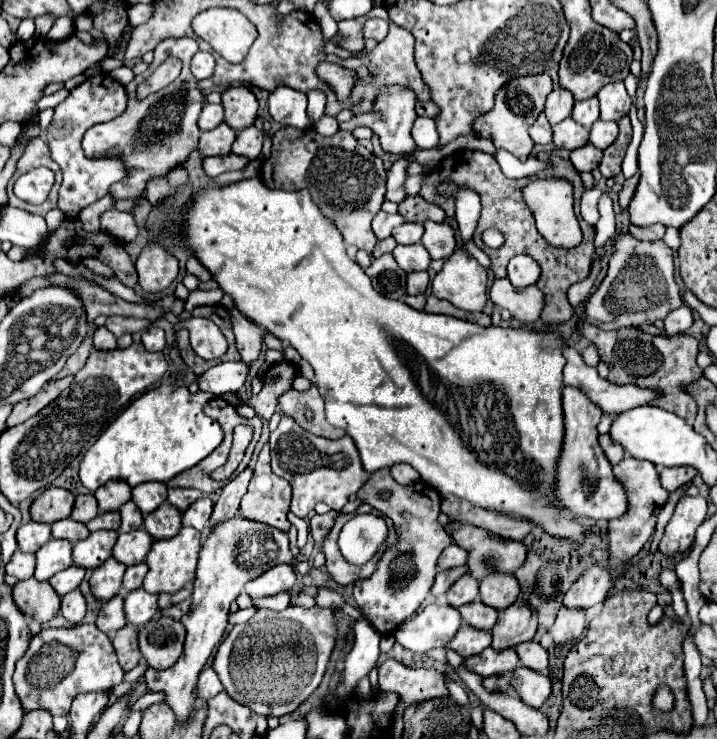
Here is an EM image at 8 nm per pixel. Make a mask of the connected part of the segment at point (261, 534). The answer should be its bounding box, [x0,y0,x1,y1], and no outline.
[144,518,310,720]

